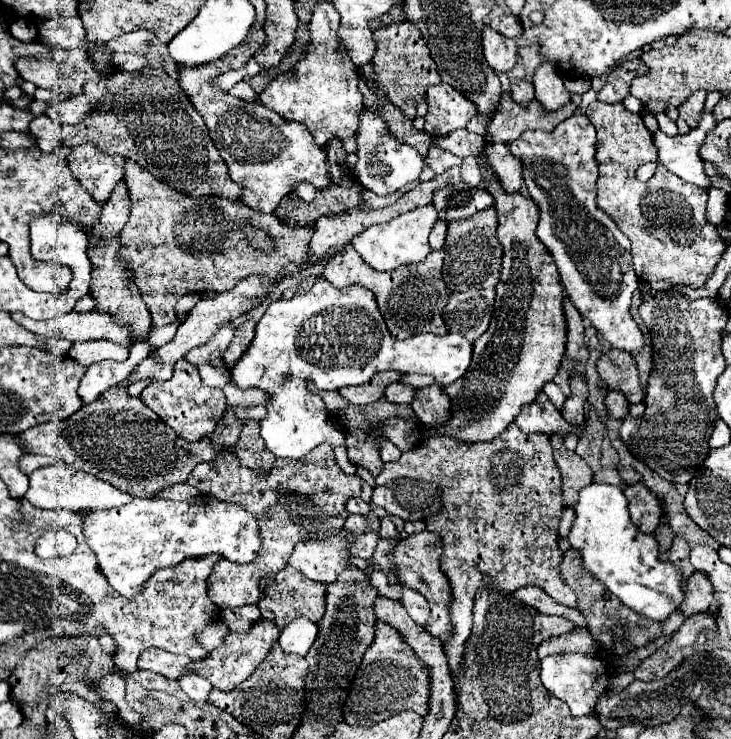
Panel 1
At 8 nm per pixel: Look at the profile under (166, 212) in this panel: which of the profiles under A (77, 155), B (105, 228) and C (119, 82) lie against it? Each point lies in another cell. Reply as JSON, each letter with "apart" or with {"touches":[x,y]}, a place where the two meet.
{"A":{"touches":[123,168]},"B":{"touches":[130,206]},"C":{"touches":[177,190]}}

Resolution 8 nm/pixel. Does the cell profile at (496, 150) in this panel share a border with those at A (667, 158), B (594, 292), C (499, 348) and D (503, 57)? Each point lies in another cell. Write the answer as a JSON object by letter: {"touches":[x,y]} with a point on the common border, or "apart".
{"A":"apart","B":{"touches":[521,161]},"C":{"touches":[496,175]},"D":"apart"}

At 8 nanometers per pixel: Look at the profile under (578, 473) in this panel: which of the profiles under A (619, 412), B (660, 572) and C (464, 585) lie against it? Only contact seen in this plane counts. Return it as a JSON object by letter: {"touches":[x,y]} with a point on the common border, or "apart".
{"A":"apart","B":{"touches":[579,492]},"C":{"touches":[561,480]}}

